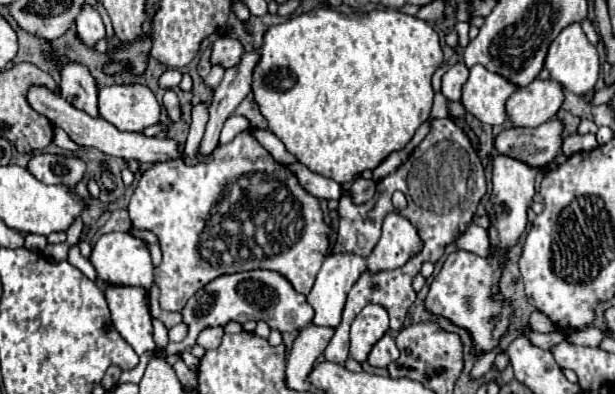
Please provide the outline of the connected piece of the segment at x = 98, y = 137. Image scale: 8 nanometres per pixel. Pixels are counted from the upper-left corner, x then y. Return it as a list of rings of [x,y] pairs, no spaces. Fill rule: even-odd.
[[[31,87],[27,93],[27,99],[31,103],[31,107],[39,113],[43,113],[45,117],[49,117],[49,121],[55,127],[61,127],[67,131],[67,135],[85,147],[95,147],[107,155],[115,155],[121,159],[137,159],[137,161],[145,161],[145,163],[157,163],[157,161],[169,161],[169,159],[183,159],[183,149],[181,143],[177,139],[159,139],[159,137],[147,137],[143,133],[123,133],[117,131],[117,127],[113,127],[111,123],[107,123],[101,117],[91,117],[85,111],[75,109],[73,105],[69,105],[59,93],[53,93],[45,87]]]

